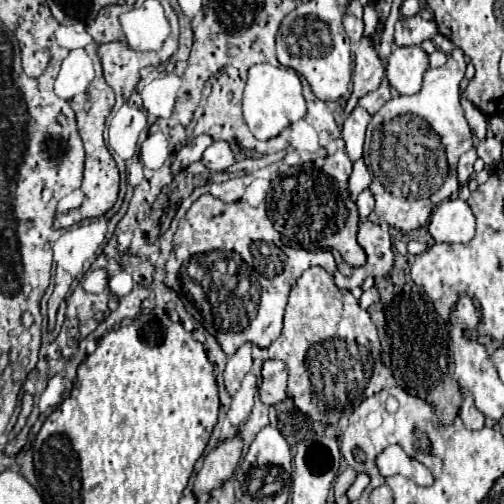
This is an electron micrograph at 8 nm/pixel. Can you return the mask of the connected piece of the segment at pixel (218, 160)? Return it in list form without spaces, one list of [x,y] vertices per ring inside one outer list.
[[[214,141],[202,157],[202,163],[210,169],[210,171],[226,171],[228,167],[234,165],[234,151],[230,147],[230,143],[226,141]]]

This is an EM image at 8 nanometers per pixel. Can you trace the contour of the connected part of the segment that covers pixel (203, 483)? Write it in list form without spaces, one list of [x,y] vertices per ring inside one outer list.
[[[238,433],[230,439],[220,441],[214,449],[210,449],[204,455],[202,469],[196,475],[194,493],[202,495],[224,483],[234,473],[240,461],[240,453],[242,453],[242,437]]]

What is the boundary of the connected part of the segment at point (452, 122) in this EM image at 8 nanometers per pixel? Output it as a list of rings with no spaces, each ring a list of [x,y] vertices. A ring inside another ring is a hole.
[[[452,51],[454,55],[448,57],[446,65],[438,67],[438,69],[428,69],[424,75],[424,85],[420,89],[418,95],[412,97],[392,97],[370,121],[370,135],[368,135],[368,151],[366,151],[366,165],[372,173],[372,183],[370,183],[370,191],[374,193],[376,199],[376,207],[374,213],[384,219],[390,227],[400,229],[400,231],[412,231],[412,229],[420,229],[422,225],[428,223],[428,217],[432,213],[432,209],[442,203],[444,199],[448,199],[454,191],[458,191],[458,179],[456,179],[456,163],[460,153],[472,147],[472,131],[468,127],[468,121],[464,117],[464,111],[460,107],[460,81],[464,79],[464,71],[466,71],[466,61],[464,55],[460,51]],[[374,131],[398,131],[398,153],[394,149],[394,141],[374,141]],[[378,151],[386,151],[388,159],[378,159],[376,153]]]

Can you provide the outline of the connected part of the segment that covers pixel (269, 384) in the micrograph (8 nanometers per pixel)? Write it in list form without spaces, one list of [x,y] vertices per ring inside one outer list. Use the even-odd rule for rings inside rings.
[[[264,361],[262,367],[262,385],[260,385],[260,399],[266,405],[276,405],[286,399],[286,385],[288,385],[288,369],[284,361]]]

